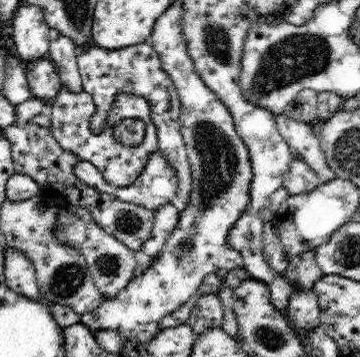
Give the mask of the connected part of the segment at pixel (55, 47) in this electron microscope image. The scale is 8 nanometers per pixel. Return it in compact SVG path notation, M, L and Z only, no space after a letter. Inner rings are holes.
M51 28L48 34L49 51L47 57L52 59L60 80L66 89L79 93L84 91L82 79L77 65L76 45L72 39L62 35L59 30Z

